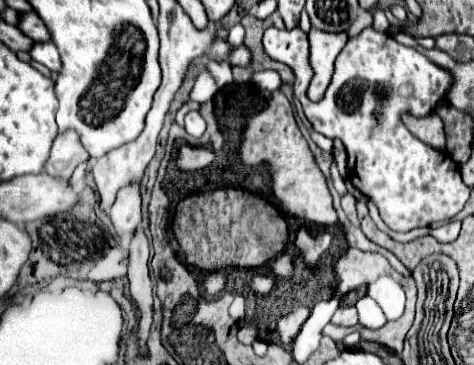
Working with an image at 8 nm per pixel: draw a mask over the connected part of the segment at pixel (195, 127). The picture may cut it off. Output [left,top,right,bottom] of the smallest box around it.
[185,110,207,138]

